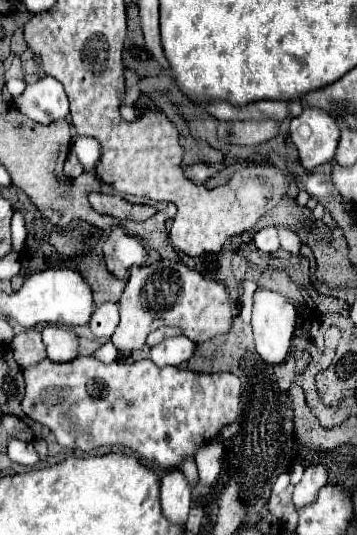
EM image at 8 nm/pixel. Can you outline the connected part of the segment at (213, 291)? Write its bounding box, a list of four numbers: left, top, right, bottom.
[111,259,235,355]

